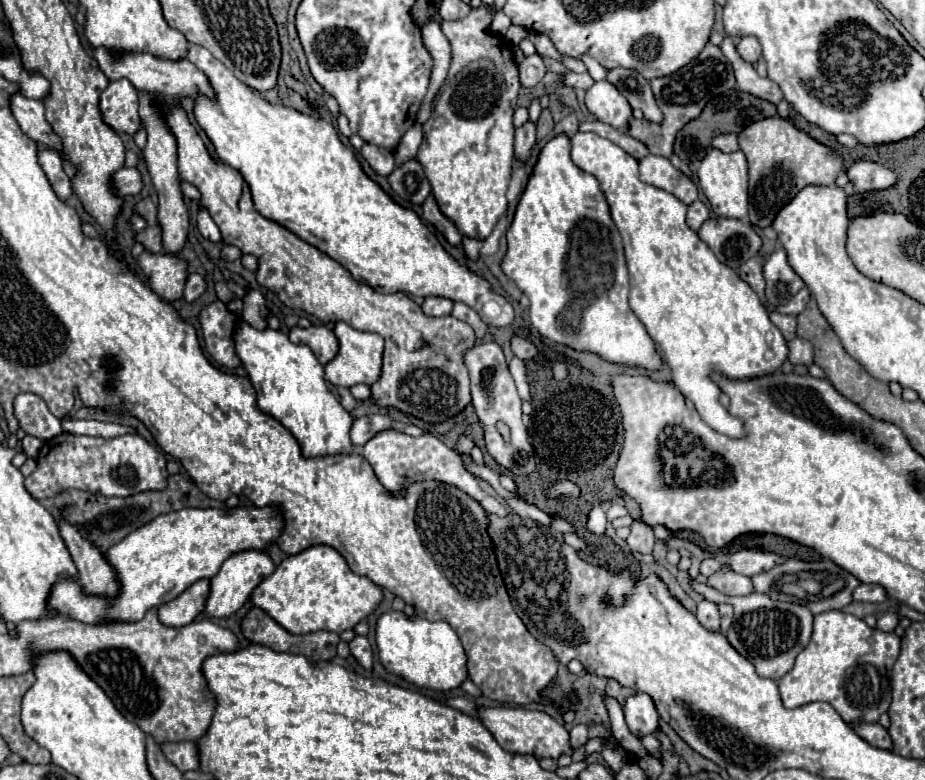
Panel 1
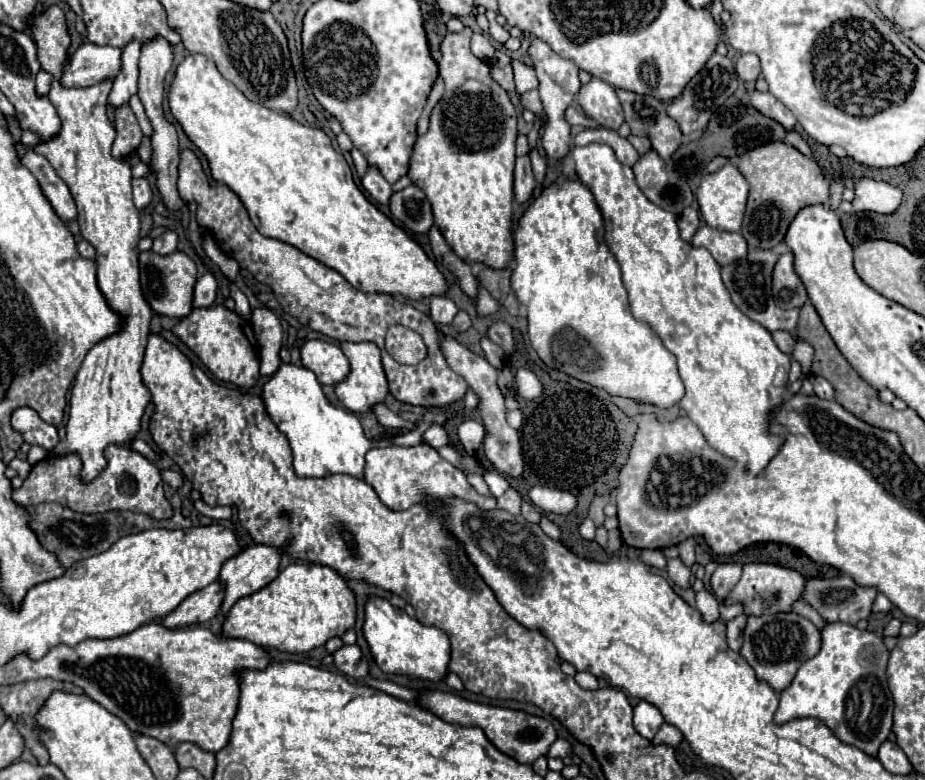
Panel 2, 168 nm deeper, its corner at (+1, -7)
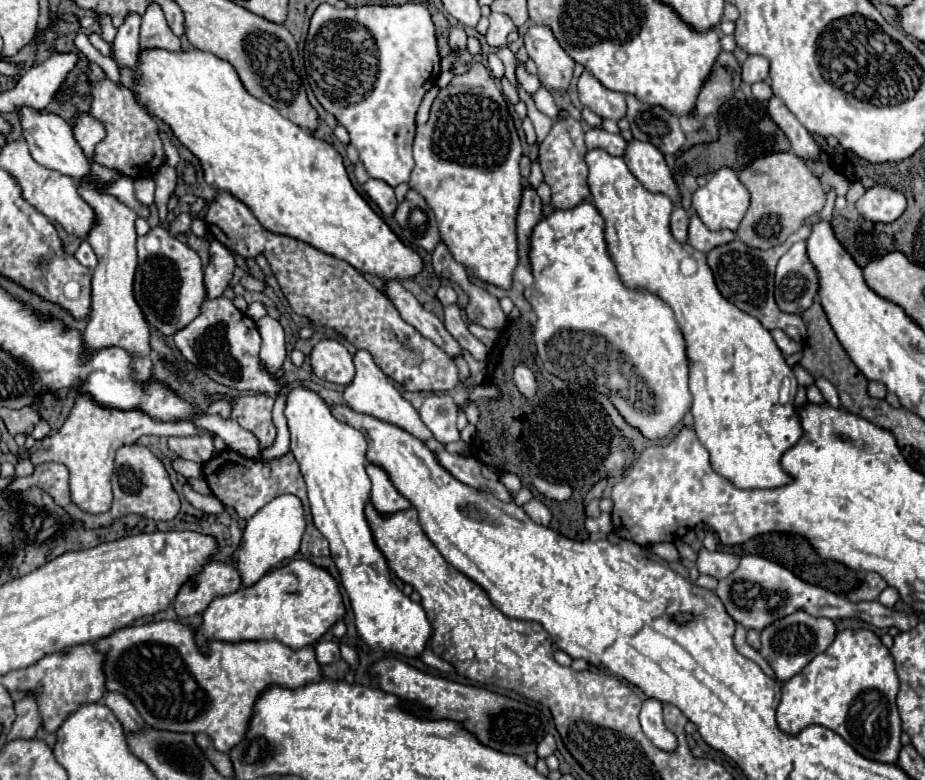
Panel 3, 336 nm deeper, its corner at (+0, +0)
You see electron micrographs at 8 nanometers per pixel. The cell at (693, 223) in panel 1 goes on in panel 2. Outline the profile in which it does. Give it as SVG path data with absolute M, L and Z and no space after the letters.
M687 207L679 219L677 219L677 225L679 225L679 233L681 233L681 239L683 241L691 241L691 237L695 235L697 227L699 227L699 215L695 209Z

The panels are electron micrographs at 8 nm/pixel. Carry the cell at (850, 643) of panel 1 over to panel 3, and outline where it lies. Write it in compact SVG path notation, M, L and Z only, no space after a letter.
M840 630L822 654L814 656L800 674L782 684L776 720L788 734L798 734L808 724L826 726L864 758L896 764L902 746L896 708L898 684L892 654L872 630Z

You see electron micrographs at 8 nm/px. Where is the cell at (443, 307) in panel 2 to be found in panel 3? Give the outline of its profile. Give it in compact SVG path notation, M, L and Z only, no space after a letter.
M440 286L436 298L440 300L442 306L450 306L450 304L456 304L456 292L452 286Z

